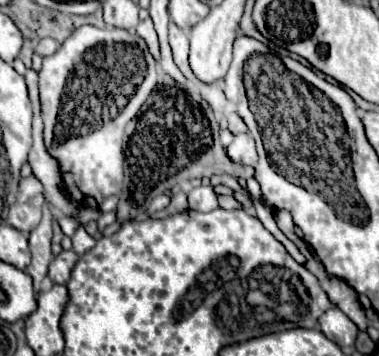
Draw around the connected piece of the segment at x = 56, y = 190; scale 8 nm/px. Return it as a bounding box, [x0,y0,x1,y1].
[24,69,78,217]

